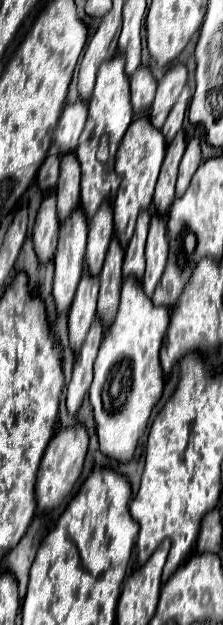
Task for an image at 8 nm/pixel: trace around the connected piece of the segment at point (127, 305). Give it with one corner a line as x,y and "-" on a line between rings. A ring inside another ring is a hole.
125,278
123,290
121,290
119,312
117,312
115,322
109,326
109,330
103,336
103,342
95,360
95,368
93,368
93,384
89,390
89,400
91,400
93,416
97,422
97,436
99,436
101,452
119,462
131,460
133,450
137,448
137,442
147,428
151,410
161,398
163,370
159,364
159,348
161,348
167,326
169,326
169,310
165,306
155,308
151,298
145,296
141,284
133,278
-
125,360
131,364
131,390
127,392
123,406
113,410
113,406
107,408
103,404
103,388
113,366

